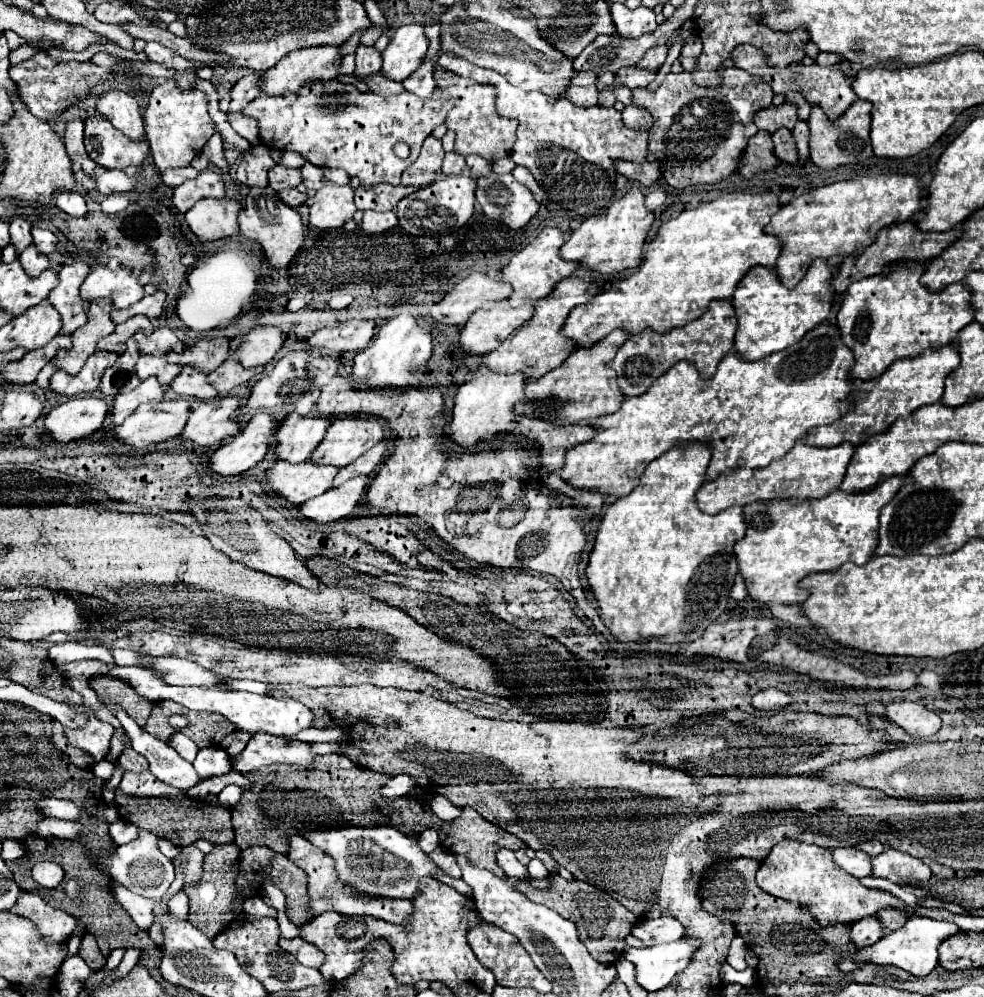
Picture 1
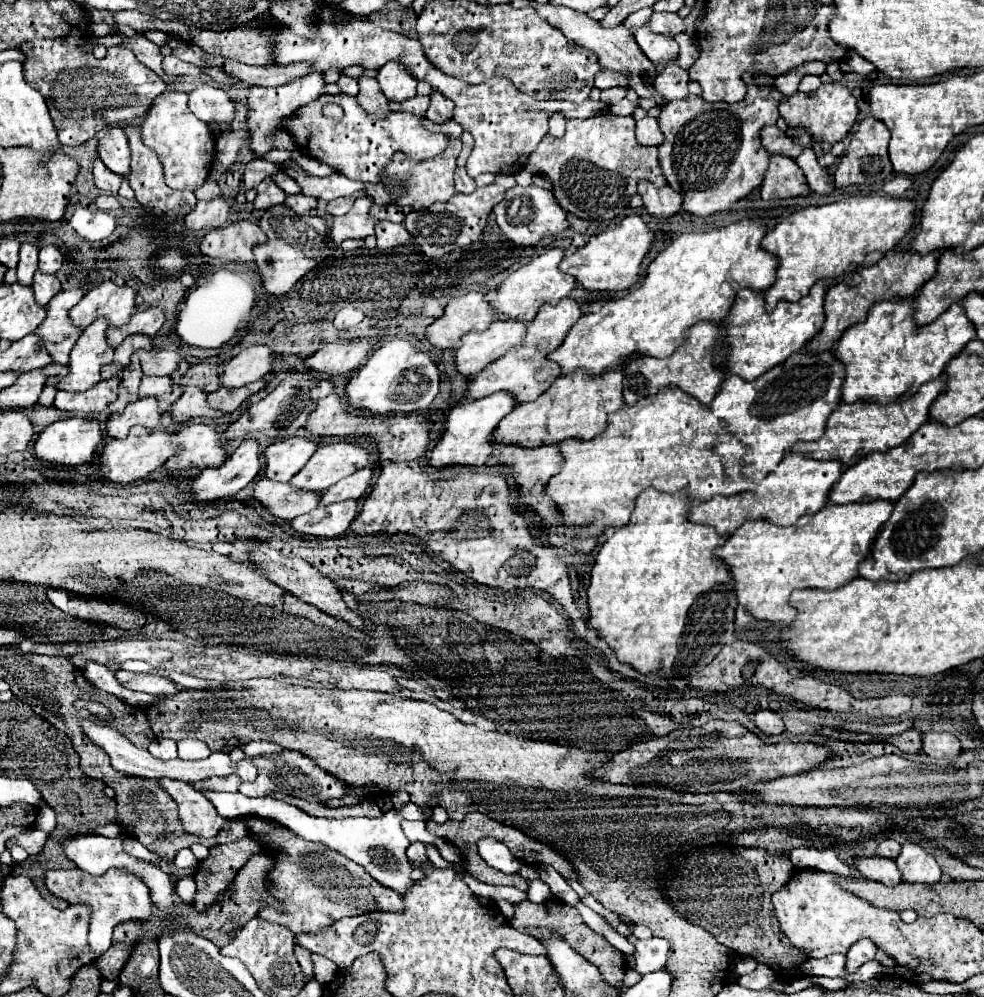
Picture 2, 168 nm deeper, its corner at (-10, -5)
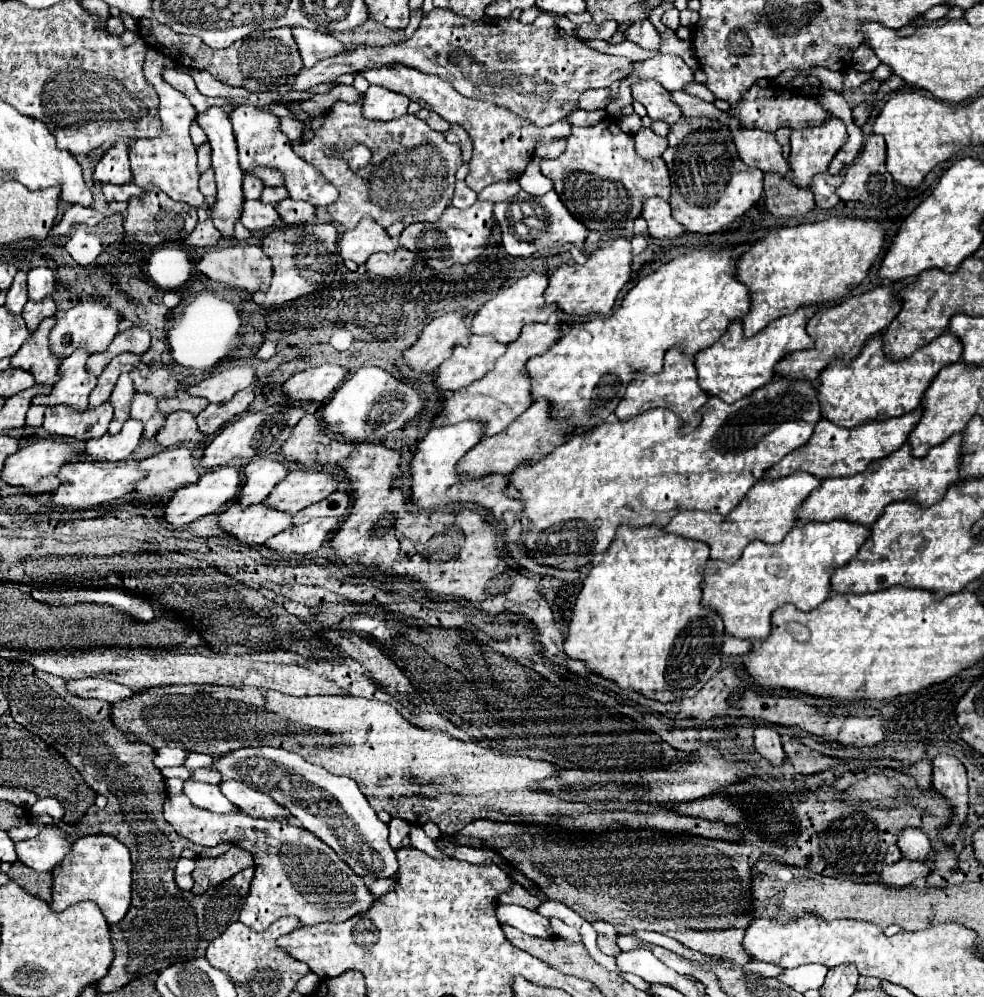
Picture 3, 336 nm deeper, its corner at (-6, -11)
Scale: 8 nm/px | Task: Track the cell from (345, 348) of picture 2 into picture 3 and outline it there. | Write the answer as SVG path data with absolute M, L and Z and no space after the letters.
M323 364L291 376L283 384L283 394L295 402L323 402L343 382L347 370L335 364Z

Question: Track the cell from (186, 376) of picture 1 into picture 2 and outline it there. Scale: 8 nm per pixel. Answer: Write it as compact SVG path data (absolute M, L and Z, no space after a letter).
M187 386L181 398L171 406L171 414L175 422L185 422L185 418L219 418L221 412L207 404L207 392L197 386Z

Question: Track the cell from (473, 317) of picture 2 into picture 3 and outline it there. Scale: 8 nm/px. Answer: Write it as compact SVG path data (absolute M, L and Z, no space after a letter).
M443 314L431 320L419 334L419 340L403 352L409 368L421 374L435 374L435 370L451 358L451 352L459 344L467 344L471 332L467 320L457 314Z

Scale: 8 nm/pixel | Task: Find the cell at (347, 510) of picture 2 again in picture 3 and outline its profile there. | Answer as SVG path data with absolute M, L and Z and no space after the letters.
M315 518L303 526L291 526L281 534L273 536L265 542L265 546L273 552L281 554L311 554L321 548L329 532L337 528L337 518Z

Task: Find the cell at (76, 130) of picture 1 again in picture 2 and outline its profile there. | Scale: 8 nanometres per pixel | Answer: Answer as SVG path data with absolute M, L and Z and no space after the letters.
M99 158L93 160L93 178L95 178L95 186L101 190L109 190L113 194L117 194L123 178L119 174L113 174Z

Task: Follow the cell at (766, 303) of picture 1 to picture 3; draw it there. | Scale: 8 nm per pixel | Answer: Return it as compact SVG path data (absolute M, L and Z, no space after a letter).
M799 308L793 314L777 318L753 338L745 338L741 322L733 322L713 346L709 346L707 350L695 356L695 368L699 372L699 386L703 388L705 394L717 396L727 404L749 396L753 390L773 380L773 374L775 374L773 368L779 360L783 360L787 354L795 350L811 348L813 340L805 332L805 322L807 322L805 308Z

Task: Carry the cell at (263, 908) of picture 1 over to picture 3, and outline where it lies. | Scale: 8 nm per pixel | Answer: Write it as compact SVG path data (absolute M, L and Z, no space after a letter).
M185 794L169 796L163 814L177 834L195 844L215 846L219 842L229 842L253 854L255 876L241 908L241 922L253 930L267 930L269 924L281 916L297 916L303 926L345 922L347 918L365 912L375 902L371 892L367 892L363 878L355 876L327 844L305 828L289 822L255 820L241 812L213 814L191 806Z

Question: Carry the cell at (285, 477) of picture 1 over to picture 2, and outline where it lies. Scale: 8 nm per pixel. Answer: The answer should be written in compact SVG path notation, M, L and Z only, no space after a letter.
M263 476L255 484L253 498L267 506L277 518L275 522L281 524L281 520L293 520L299 514L307 514L309 510L317 508L321 494L311 490L299 490L289 482L277 482Z

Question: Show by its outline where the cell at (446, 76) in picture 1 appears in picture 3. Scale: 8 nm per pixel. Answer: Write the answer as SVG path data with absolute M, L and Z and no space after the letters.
M407 66L373 68L373 70L361 72L361 74L367 78L369 84L377 84L387 90L399 92L399 94L407 96L409 100L419 102L421 108L437 112L447 122L459 124L461 128L467 130L467 134L473 140L473 158L469 162L471 170L469 170L465 182L475 192L481 192L485 186L499 182L499 180L519 178L525 172L527 164L531 162L537 142L551 142L551 140L567 138L571 134L571 124L567 120L555 122L547 128L535 128L533 124L527 124L525 120L511 116L511 112L505 112L505 108L495 108L495 104L461 96L447 80L443 80L435 74L423 74L423 72L407 68Z

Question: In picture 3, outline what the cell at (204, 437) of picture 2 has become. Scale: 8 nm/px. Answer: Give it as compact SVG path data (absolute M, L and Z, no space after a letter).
M183 444L141 460L139 470L145 470L145 478L135 484L135 490L147 496L165 496L169 490L175 492L199 480L197 460Z

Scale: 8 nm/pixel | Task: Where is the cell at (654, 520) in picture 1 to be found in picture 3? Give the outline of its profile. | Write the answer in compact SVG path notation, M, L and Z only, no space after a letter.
M621 526L603 562L593 566L583 582L569 622L565 654L585 662L589 672L615 682L619 688L635 690L657 702L679 702L695 696L719 670L725 636L721 618L701 606L699 566L707 560L709 548L703 542L667 536L663 528L655 526L643 526L639 530Z

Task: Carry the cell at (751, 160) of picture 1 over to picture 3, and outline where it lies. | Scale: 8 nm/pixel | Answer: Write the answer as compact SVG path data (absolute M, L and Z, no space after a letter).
M765 174L765 208L775 216L799 216L815 208L813 192L795 188L787 178Z

